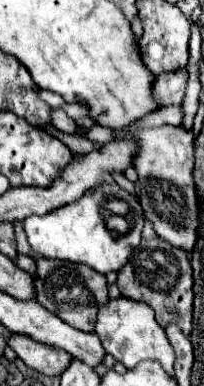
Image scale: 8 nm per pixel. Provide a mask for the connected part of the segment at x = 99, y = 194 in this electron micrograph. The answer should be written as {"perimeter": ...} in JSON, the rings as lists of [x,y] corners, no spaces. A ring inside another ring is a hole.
{"perimeter":[[[103,183],[101,187],[87,191],[77,203],[59,207],[57,211],[51,211],[49,215],[31,215],[29,219],[23,221],[27,241],[31,245],[33,255],[45,257],[45,259],[63,259],[71,263],[85,263],[93,267],[99,273],[109,273],[109,271],[119,271],[131,251],[139,245],[141,241],[141,227],[143,227],[143,211],[141,205],[133,195],[123,191],[117,183]],[[111,197],[123,199],[131,207],[131,221],[129,229],[125,233],[109,229],[103,217],[103,203]]]}

